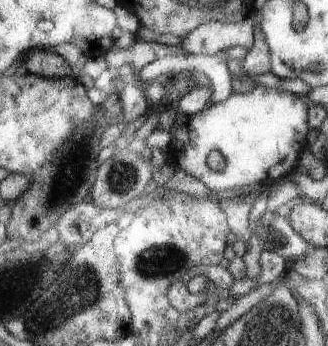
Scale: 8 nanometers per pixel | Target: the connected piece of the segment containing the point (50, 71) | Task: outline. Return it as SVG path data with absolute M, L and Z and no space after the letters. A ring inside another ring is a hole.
M37 48L35 51L29 51L25 59L25 66L29 72L50 78L73 76L73 69L69 67L69 63L51 49Z

